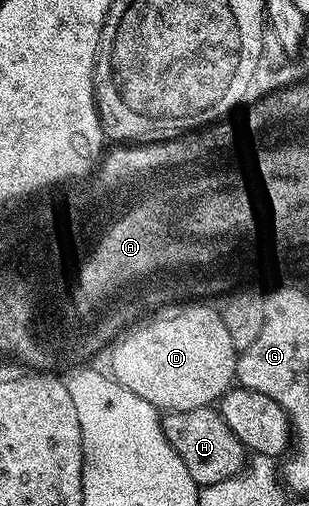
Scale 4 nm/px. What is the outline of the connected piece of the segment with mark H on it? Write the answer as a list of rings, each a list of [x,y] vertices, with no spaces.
[[[213,406],[176,411],[161,416],[162,428],[168,441],[176,449],[180,461],[188,465],[188,473],[202,487],[228,481],[228,477],[238,474],[248,462],[248,452],[242,442],[228,429],[221,414]]]

